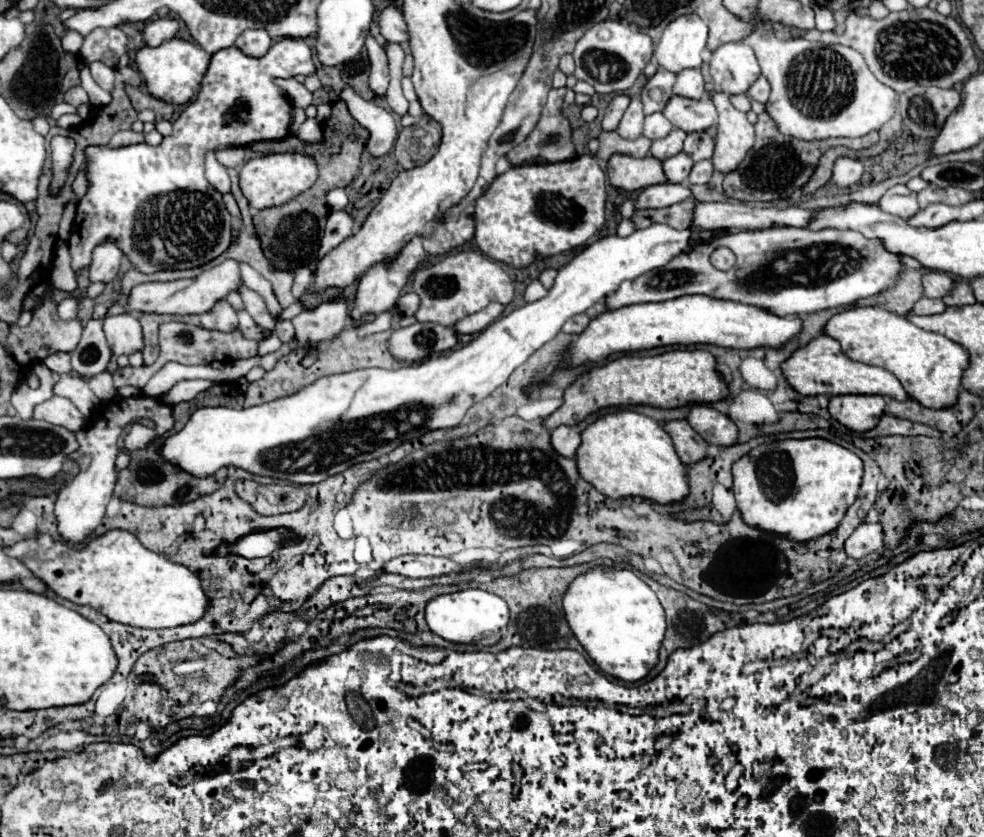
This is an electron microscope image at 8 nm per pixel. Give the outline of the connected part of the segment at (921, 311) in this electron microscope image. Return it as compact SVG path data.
M921 298L915 308L913 308L913 314L919 314L919 316L931 316L931 314L941 314L945 312L945 304L943 300L933 300L933 298Z

